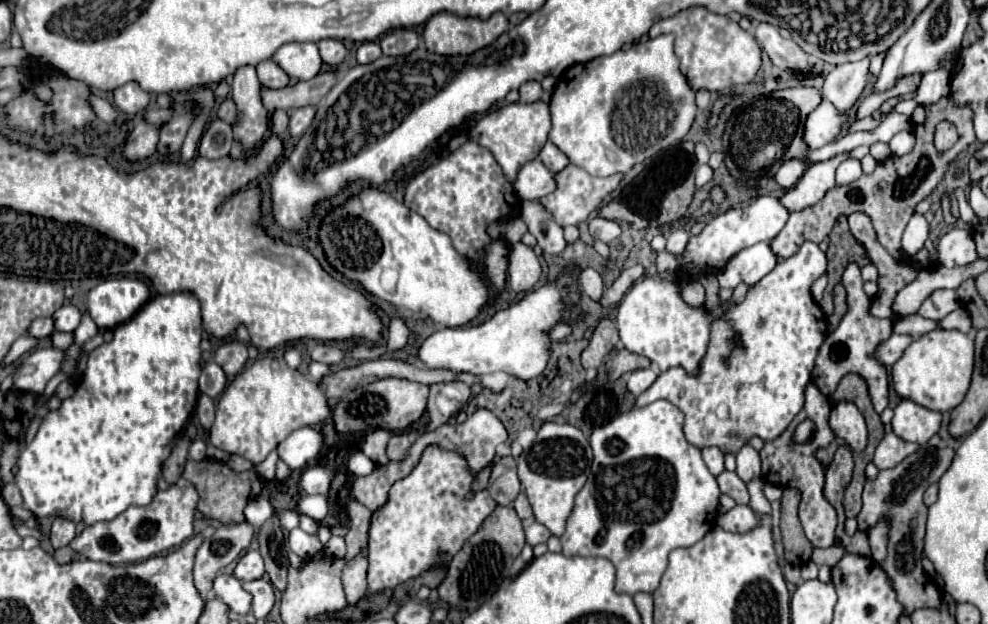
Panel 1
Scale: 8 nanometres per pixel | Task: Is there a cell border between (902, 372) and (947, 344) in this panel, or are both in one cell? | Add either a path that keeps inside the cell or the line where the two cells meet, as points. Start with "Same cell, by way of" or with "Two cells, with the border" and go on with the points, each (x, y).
Same cell, by way of (934, 351)

